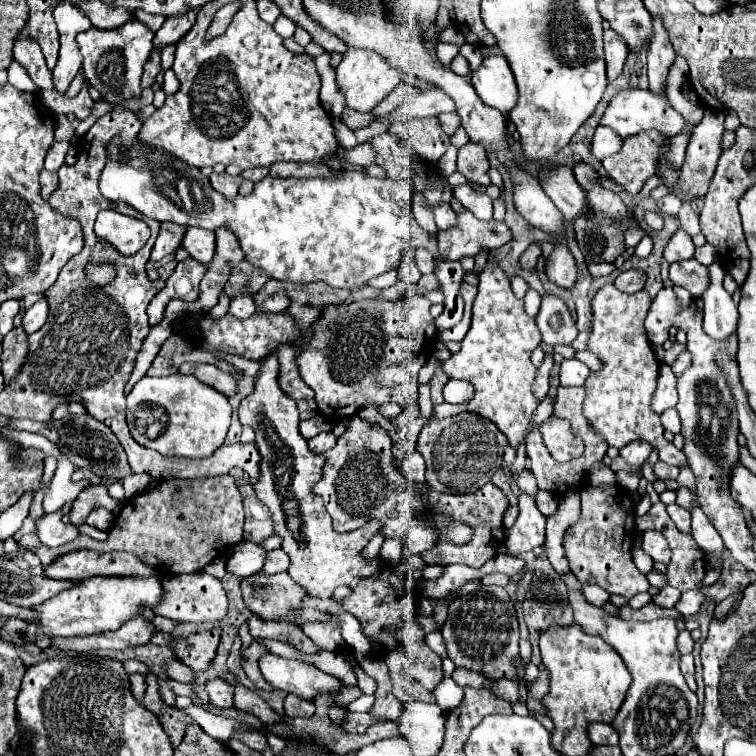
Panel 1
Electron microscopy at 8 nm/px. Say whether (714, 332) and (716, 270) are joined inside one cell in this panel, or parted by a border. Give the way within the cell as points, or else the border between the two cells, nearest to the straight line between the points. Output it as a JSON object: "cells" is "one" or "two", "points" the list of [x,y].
{"cells":"one","points":[[712,313]]}

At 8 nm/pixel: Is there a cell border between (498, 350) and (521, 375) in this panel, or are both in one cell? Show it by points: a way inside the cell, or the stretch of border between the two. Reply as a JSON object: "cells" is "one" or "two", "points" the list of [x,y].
{"cells":"one","points":[[512,363]]}

